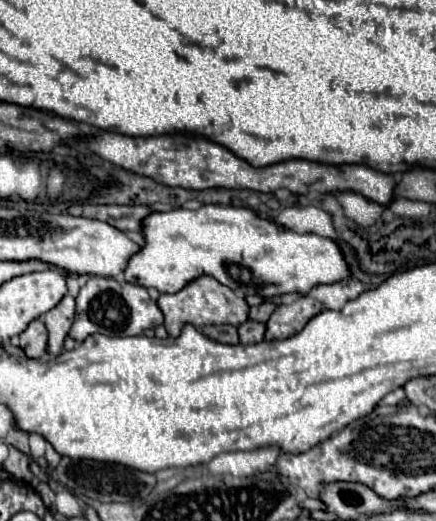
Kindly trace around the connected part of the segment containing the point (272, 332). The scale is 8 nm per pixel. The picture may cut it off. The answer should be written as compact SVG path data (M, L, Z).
M302 295L290 305L280 305L266 323L266 339L286 339L296 335L322 309L324 305L316 303L308 295Z

